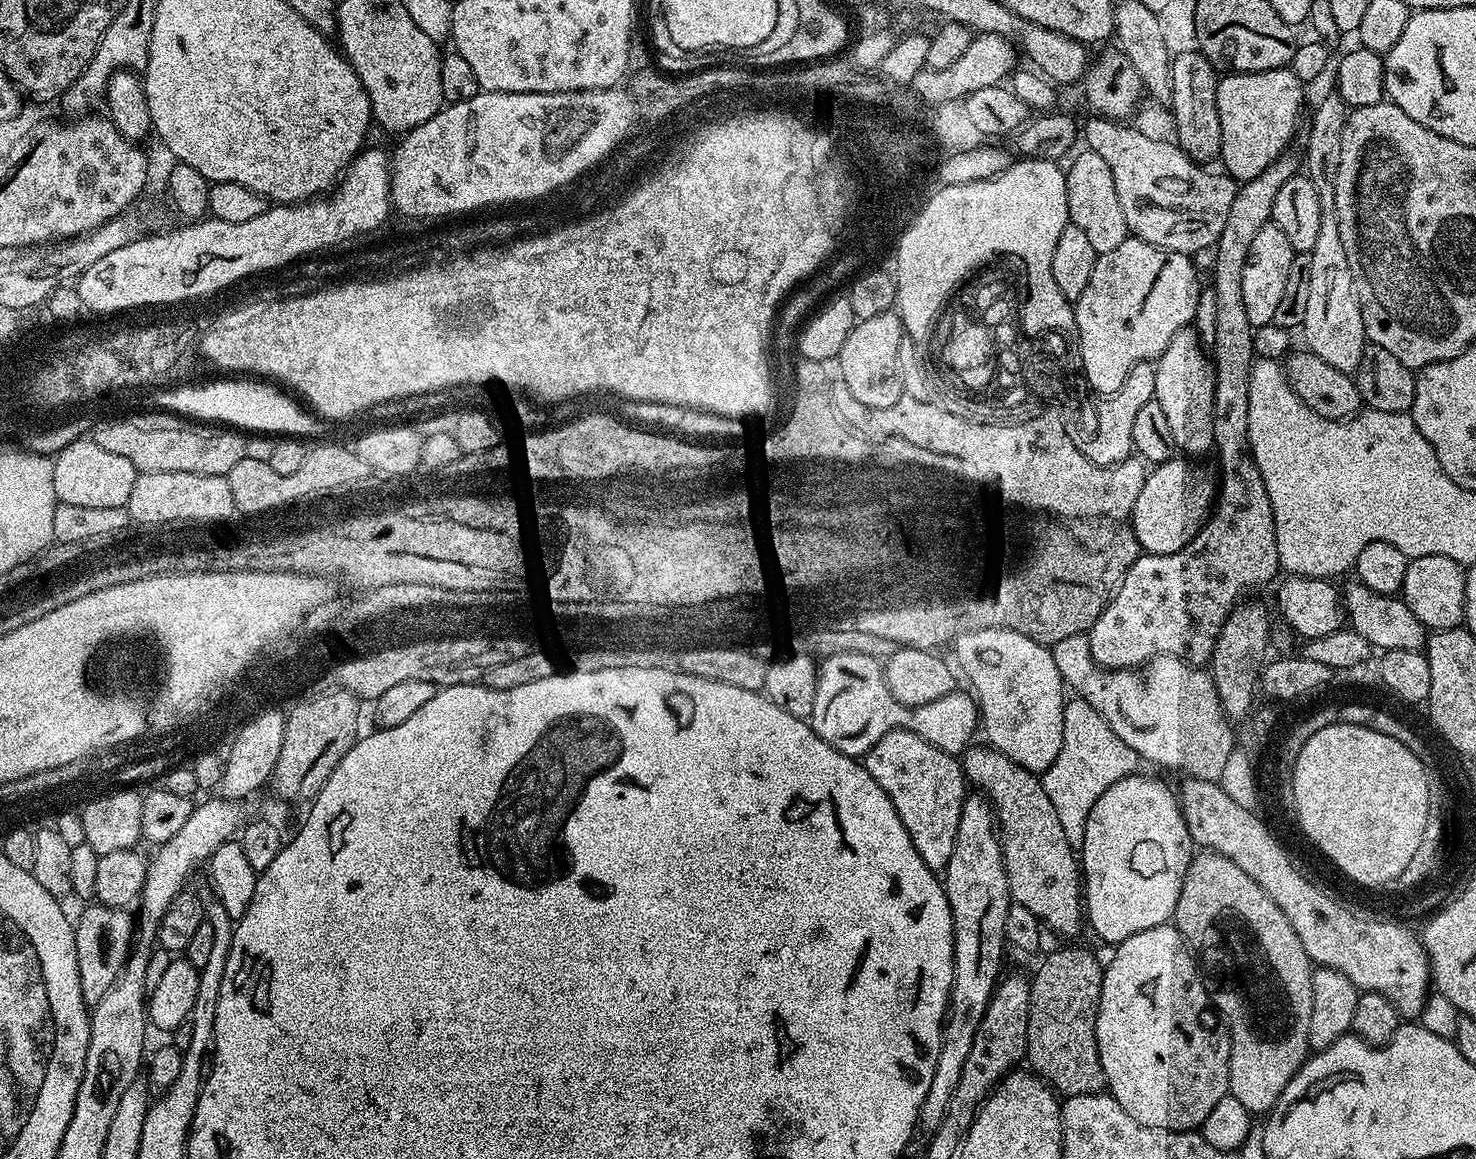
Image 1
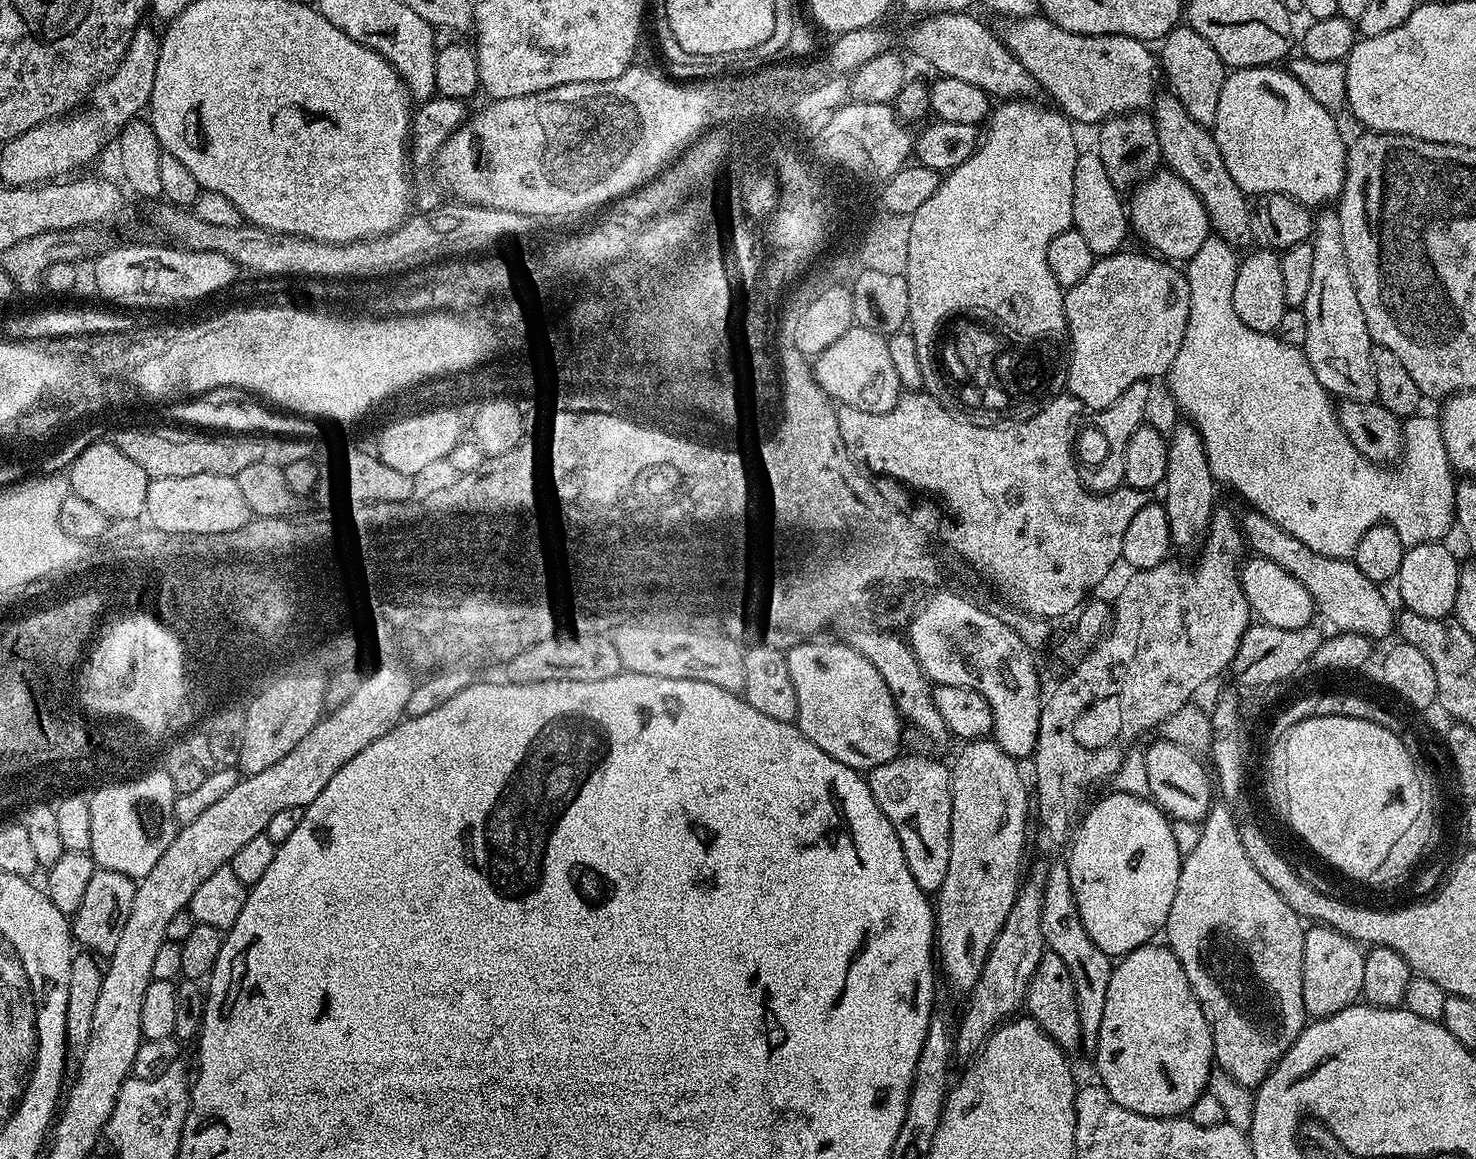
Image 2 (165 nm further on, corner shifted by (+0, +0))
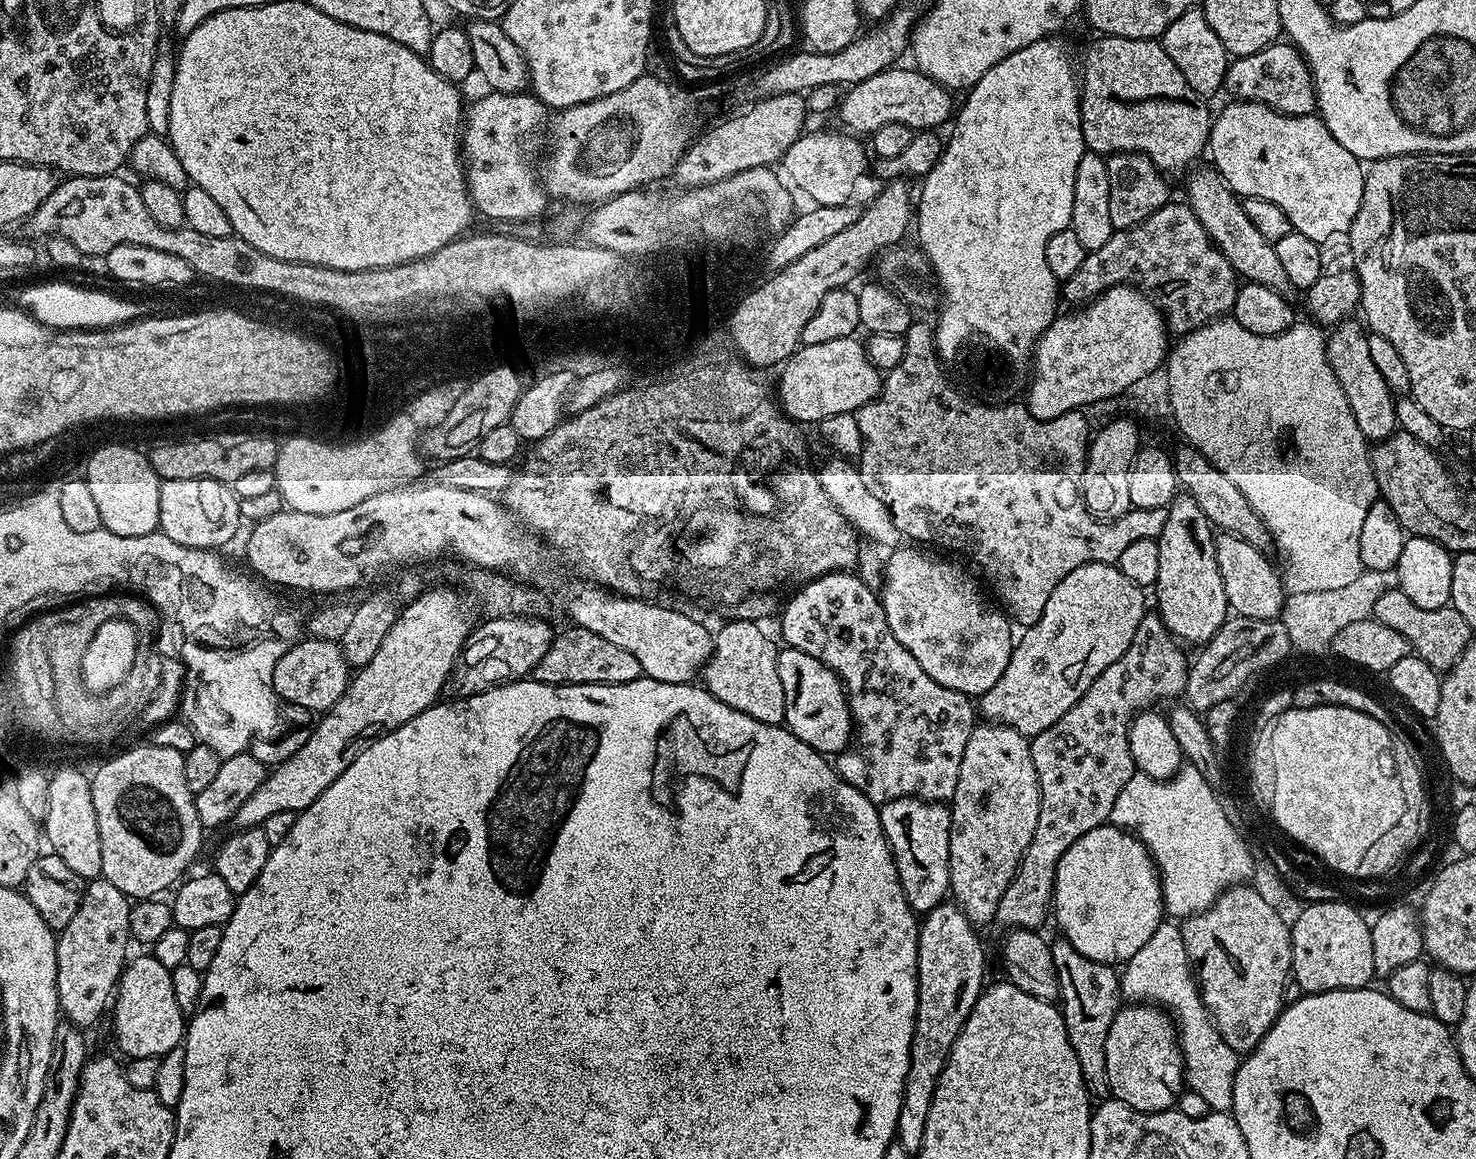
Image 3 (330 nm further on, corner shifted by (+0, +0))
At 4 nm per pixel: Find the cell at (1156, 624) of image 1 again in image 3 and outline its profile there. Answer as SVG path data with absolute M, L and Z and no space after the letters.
M1146 614L1142 622L1138 622L1138 630L1134 633L1134 642L1114 662L1114 666L1106 666L1098 678L1050 726L1048 730L1048 780L1044 780L1040 785L1040 809L1038 810L1038 826L1034 830L1036 848L1032 848L1032 888L1016 888L1016 892L1006 892L1002 894L1002 902L998 902L995 923L1001 924L1004 930L1013 928L1031 928L1033 930L1043 929L1043 924L1050 920L1050 913L1053 911L1052 891L1056 885L1056 871L1058 862L1062 854L1082 834L1094 830L1099 824L1105 823L1111 817L1114 810L1114 798L1130 782L1130 778L1136 773L1136 763L1130 754L1130 742L1128 741L1128 728L1132 725L1132 719L1145 710L1151 709L1159 700L1172 702L1183 693L1186 682L1188 681L1188 669L1190 667L1189 657L1184 657L1185 649L1181 647L1175 636L1164 627L1159 615Z

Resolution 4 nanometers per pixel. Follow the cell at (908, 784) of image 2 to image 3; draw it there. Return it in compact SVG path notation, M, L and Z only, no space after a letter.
M914 796L898 798L879 805L882 830L888 839L892 857L906 894L906 902L917 914L927 914L940 904L945 903L950 892L950 826L952 809L947 803L930 800L917 800Z

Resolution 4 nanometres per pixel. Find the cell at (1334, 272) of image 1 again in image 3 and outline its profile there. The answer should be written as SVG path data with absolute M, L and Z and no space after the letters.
M1348 318L1331 329L1332 336L1330 332L1326 340L1328 361L1336 375L1338 386L1342 386L1346 402L1350 402L1352 417L1354 422L1358 422L1358 430L1362 430L1365 440L1379 442L1397 431L1396 400L1370 358L1365 329L1360 329L1354 321L1355 319Z

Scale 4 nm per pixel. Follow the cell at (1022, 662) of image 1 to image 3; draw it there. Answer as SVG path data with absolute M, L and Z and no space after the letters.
M901 546L887 553L882 577L886 622L890 622L894 638L898 638L898 642L902 642L902 646L906 646L906 650L910 650L914 658L918 658L918 666L922 666L922 670L926 670L926 674L930 674L934 682L969 694L982 694L990 690L994 682L1002 678L1002 670L1006 670L1012 657L1014 635L1012 636L1013 625L1009 617L999 607L991 608L984 601L984 596L976 585L975 575L972 577L966 569L943 560L948 559L943 555L933 554L920 546L908 547L912 548Z

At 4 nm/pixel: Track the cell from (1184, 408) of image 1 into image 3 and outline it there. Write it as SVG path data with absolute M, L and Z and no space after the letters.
M1177 495L1167 510L1166 526L1156 540L1158 578L1154 591L1158 615L1177 641L1203 646L1230 616L1222 574L1218 574L1214 529L1192 496Z

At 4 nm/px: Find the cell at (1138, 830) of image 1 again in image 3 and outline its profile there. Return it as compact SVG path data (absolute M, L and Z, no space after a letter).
M1111 822L1099 824L1094 830L1082 834L1074 846L1062 854L1056 871L1056 885L1052 891L1054 905L1054 924L1060 927L1059 935L1078 950L1086 958L1094 962L1102 962L1113 966L1120 966L1146 942L1150 942L1150 934L1158 930L1162 923L1164 911L1164 897L1160 894L1160 878L1156 871L1156 863L1148 853L1148 847L1142 843L1138 836L1131 832L1117 828Z

